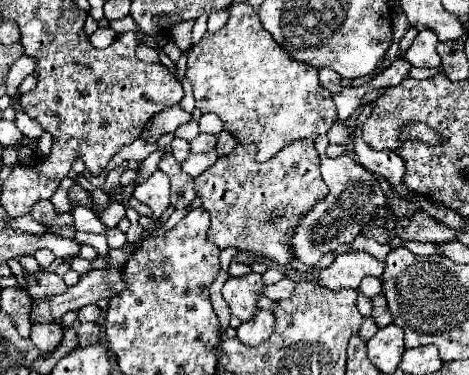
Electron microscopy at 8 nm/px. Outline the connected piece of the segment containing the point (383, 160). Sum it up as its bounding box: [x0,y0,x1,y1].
[352,103,408,195]

